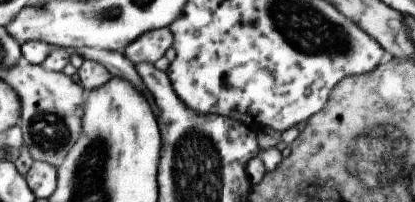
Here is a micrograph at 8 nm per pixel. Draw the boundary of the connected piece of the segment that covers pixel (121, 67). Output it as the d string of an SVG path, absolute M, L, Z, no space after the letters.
M78 47L76 51L78 52L78 55L82 57L83 61L88 60L100 63L112 77L118 77L118 79L128 81L138 93L142 93L142 97L148 101L148 105L150 105L150 109L152 109L152 113L154 113L154 119L157 122L159 121L158 107L156 107L152 95L150 95L150 93L146 91L146 87L142 85L138 73L136 73L136 70L134 69L134 64L131 61L128 61L121 52L90 47Z

